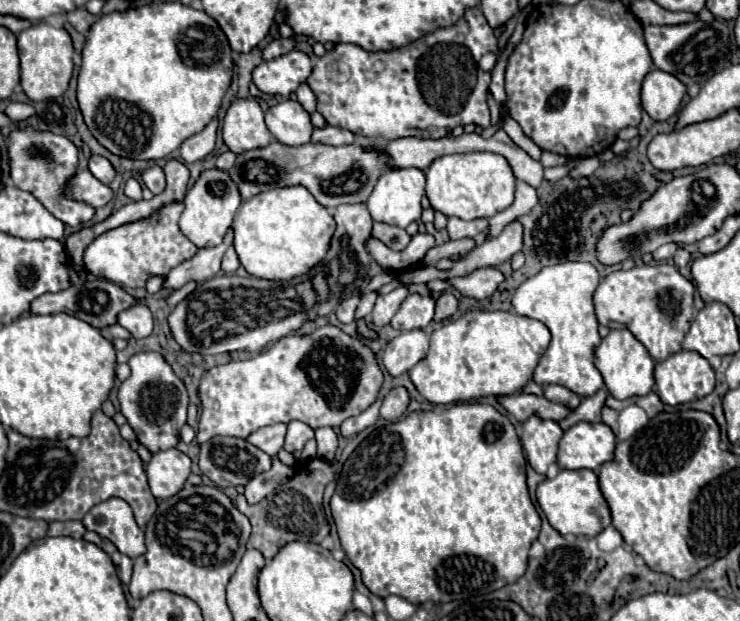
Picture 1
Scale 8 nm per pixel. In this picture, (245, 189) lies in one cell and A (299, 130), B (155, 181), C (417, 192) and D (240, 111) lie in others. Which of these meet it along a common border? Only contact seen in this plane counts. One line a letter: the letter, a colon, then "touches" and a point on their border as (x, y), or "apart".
A: touches (288, 144)
B: apart
C: touches (376, 182)
D: touches (255, 148)

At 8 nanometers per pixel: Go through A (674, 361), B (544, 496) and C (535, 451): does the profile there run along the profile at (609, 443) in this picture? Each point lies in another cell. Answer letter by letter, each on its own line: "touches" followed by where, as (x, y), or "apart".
A: apart
B: touches (579, 468)
C: touches (558, 447)

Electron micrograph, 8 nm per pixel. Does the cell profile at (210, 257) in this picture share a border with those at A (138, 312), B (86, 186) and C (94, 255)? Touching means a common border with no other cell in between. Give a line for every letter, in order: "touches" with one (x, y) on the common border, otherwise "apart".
A: apart
B: apart
C: touches (183, 261)

